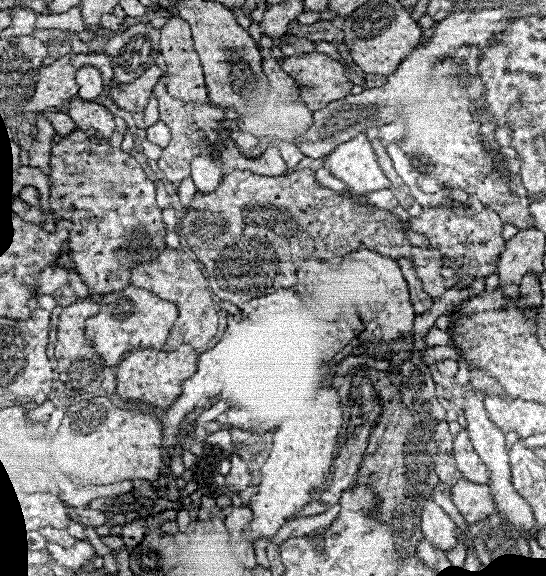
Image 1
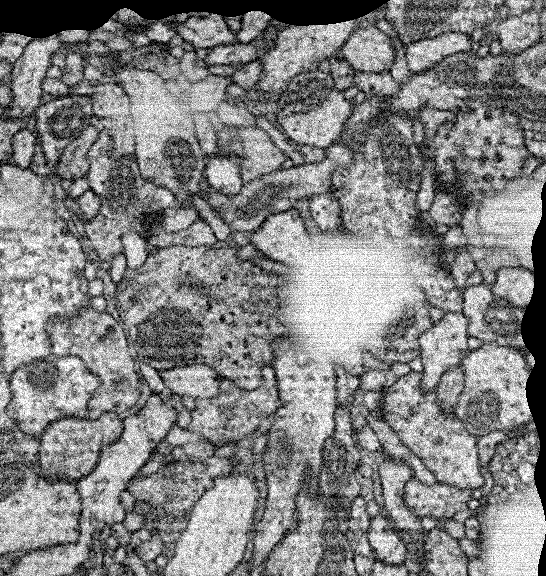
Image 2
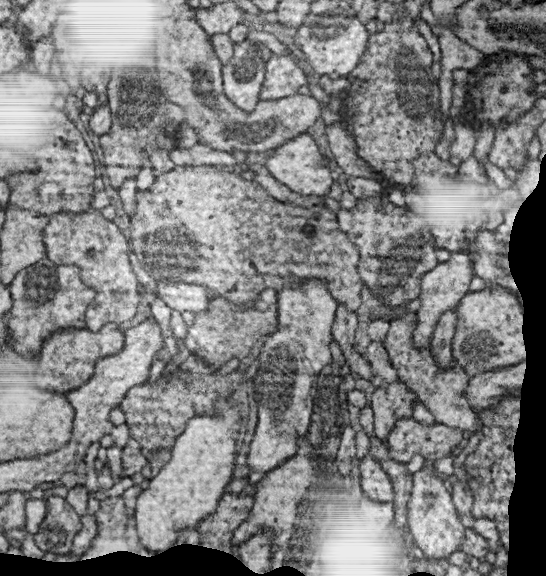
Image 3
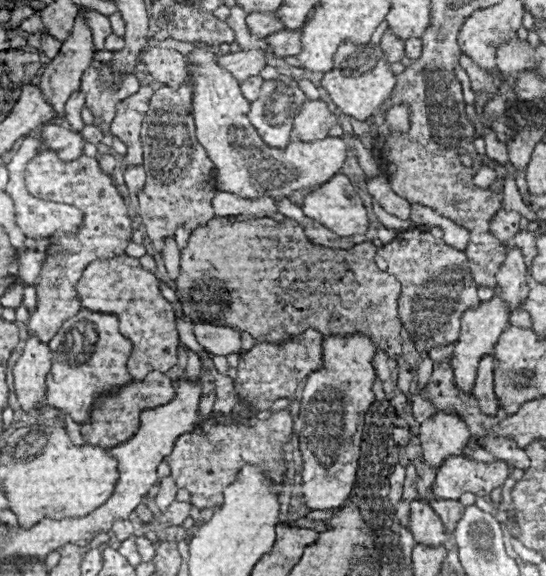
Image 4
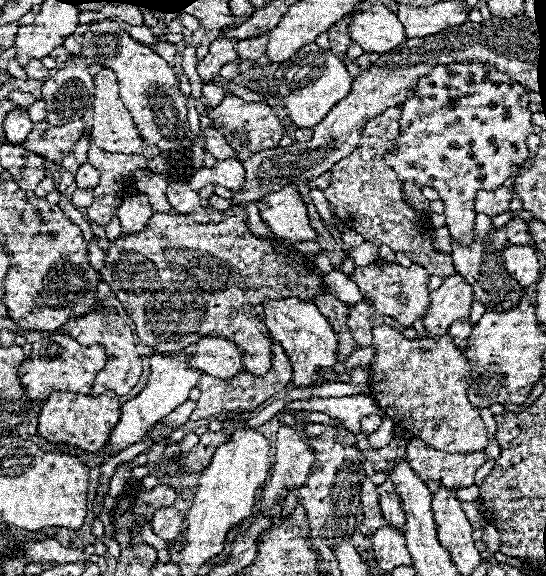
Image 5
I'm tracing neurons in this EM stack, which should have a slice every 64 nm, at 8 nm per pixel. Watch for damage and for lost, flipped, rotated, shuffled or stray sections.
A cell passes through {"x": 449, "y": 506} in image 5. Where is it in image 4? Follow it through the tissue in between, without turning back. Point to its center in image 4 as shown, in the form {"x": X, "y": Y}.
{"x": 481, "y": 543}

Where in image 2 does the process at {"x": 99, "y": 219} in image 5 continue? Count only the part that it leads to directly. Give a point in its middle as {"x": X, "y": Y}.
{"x": 128, "y": 202}

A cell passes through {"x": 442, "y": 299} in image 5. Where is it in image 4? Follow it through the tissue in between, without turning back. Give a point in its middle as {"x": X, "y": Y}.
{"x": 480, "y": 328}

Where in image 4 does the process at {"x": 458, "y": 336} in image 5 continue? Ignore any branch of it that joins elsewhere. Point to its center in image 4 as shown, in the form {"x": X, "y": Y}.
{"x": 483, "y": 388}

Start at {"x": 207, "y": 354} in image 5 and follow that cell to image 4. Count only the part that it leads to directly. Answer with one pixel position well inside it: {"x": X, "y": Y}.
{"x": 216, "y": 339}

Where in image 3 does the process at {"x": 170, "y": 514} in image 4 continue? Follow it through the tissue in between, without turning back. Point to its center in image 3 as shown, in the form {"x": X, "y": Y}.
{"x": 133, "y": 464}

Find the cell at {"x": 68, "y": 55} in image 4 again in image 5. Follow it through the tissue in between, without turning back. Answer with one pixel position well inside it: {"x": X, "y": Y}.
{"x": 59, "y": 17}

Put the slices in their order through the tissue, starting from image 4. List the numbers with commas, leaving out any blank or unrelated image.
4, 3, 2, 1, 5

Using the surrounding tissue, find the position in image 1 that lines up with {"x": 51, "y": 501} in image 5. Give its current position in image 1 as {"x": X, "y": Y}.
{"x": 128, "y": 453}

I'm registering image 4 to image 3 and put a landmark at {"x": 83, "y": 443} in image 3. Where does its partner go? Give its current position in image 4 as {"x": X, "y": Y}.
{"x": 132, "y": 493}

